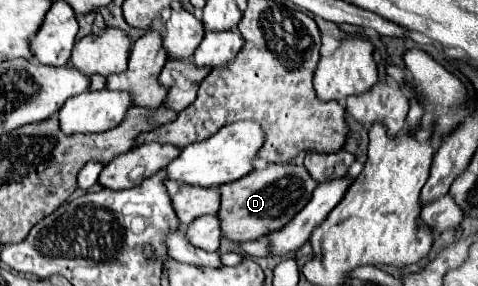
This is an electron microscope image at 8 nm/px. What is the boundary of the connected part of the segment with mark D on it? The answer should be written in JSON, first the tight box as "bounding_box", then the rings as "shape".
{"bounding_box":[217,163,317,243],"shape":[[[291,163],[269,165],[263,171],[251,171],[251,175],[245,175],[241,181],[237,179],[237,183],[225,183],[225,187],[219,187],[221,211],[217,213],[223,237],[237,243],[255,241],[261,235],[283,227],[309,203],[315,187],[317,183],[307,169]]]}

